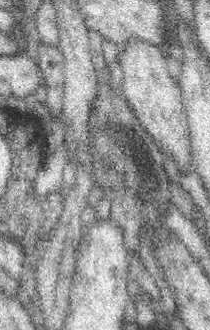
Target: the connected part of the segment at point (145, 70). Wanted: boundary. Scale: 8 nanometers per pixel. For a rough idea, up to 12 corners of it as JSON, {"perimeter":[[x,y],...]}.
{"perimeter":[[128,38],[120,94],[161,152],[191,173],[181,90],[164,54]]}

